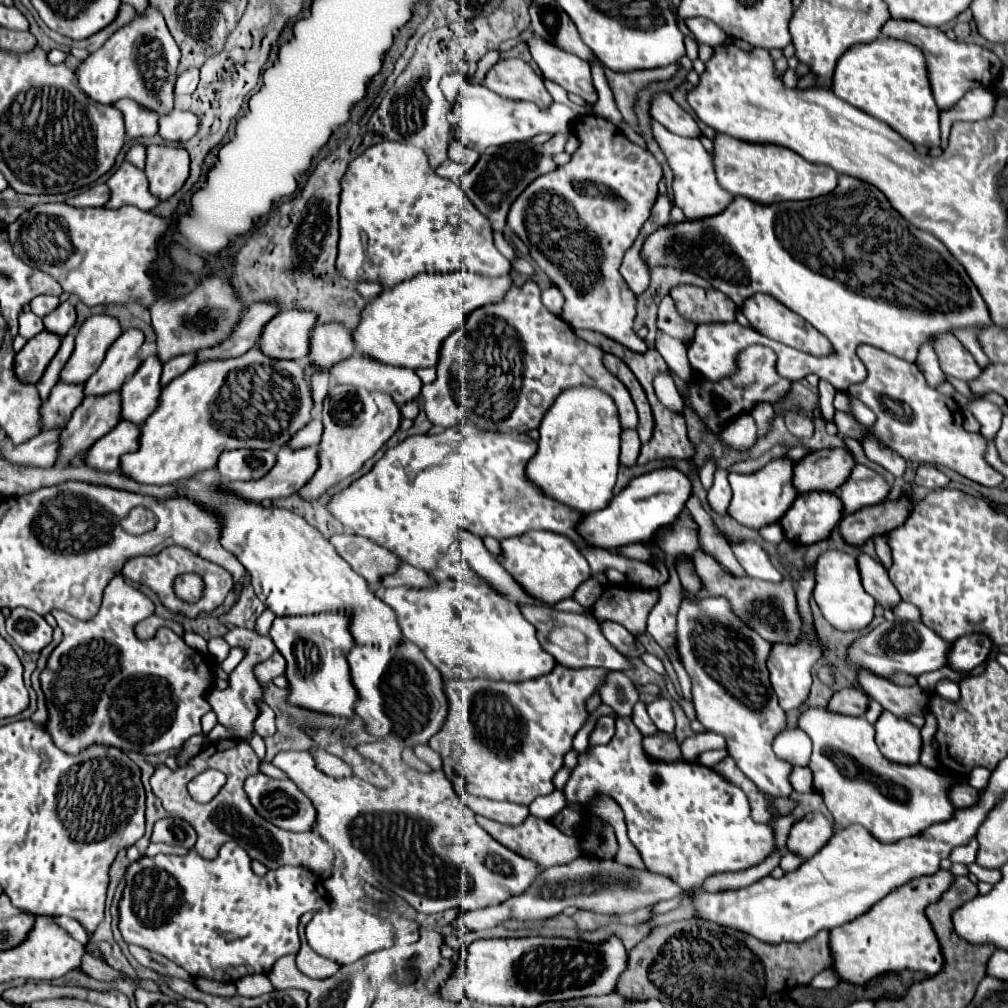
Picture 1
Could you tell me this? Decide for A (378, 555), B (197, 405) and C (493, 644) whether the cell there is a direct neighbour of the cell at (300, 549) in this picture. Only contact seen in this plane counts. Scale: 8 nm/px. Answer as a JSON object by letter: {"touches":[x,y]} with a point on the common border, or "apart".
{"A":{"touches":[349,564]},"B":{"touches":[198,473]},"C":{"touches":[392,610]}}

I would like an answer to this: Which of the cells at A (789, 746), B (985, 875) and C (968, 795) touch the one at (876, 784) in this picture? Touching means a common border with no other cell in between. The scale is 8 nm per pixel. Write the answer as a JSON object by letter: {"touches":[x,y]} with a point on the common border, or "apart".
{"A":{"touches":[811,743]},"B":"apart","C":{"touches":[948,795]}}

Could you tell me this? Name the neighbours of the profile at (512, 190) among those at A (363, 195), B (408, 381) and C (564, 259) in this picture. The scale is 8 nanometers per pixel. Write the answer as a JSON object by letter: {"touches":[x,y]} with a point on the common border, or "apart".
{"A":{"touches":[476,207]},"B":"apart","C":{"touches":[513,202]}}

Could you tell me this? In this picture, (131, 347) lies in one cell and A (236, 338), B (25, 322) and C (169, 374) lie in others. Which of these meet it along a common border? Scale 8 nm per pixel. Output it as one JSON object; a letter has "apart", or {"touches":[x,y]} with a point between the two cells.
{"A":"apart","B":"apart","C":"apart"}

